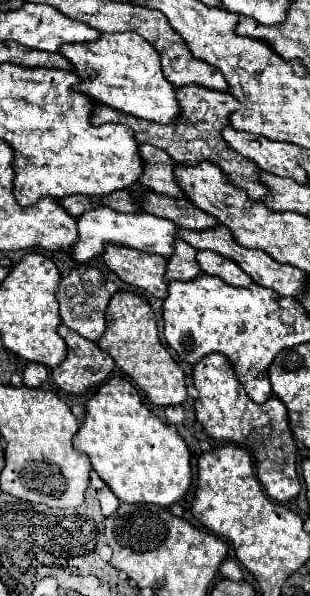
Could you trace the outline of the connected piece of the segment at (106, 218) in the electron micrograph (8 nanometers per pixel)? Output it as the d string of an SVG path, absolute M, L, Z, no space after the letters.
M98 206L98 208L84 212L76 224L78 224L78 242L74 242L70 248L70 254L76 262L88 262L88 260L100 256L104 252L106 244L130 246L130 248L136 248L142 252L152 252L152 254L160 254L160 256L168 258L174 250L172 246L174 246L176 232L178 232L178 226L166 218L156 218L146 212L122 214L108 206Z

